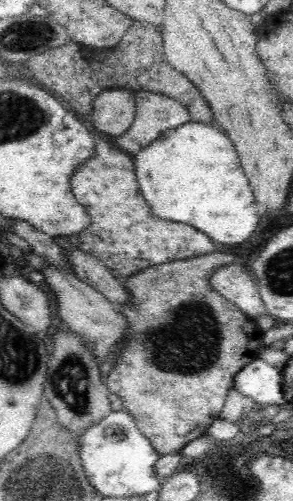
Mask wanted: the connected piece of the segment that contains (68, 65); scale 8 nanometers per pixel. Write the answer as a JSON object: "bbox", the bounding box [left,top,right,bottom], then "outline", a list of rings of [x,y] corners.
{"bbox":[25,20,213,123],"outline":[[[133,20],[130,28],[125,32],[122,40],[120,40],[120,44],[116,44],[112,49],[93,49],[70,40],[64,46],[51,48],[46,50],[46,52],[31,56],[25,64],[30,69],[30,80],[54,93],[70,110],[74,111],[82,119],[91,120],[92,101],[95,100],[98,94],[102,91],[118,88],[128,89],[132,92],[150,91],[164,94],[183,104],[189,110],[192,121],[199,123],[213,121],[208,101],[200,93],[198,87],[166,61],[161,29],[152,23]]]}

